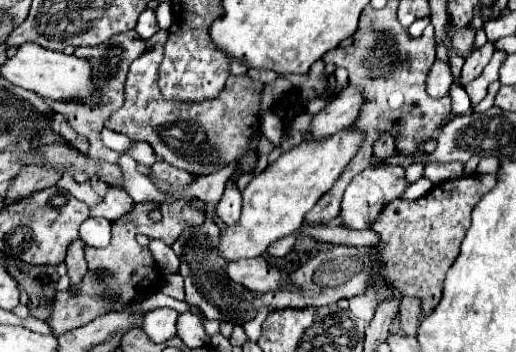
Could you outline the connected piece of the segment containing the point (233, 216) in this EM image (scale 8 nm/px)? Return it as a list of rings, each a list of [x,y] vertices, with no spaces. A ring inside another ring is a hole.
[[[229,182],[225,188],[225,194],[217,206],[217,216],[227,226],[233,226],[239,220],[239,214],[241,214],[241,194],[239,194],[237,186],[233,182]]]

